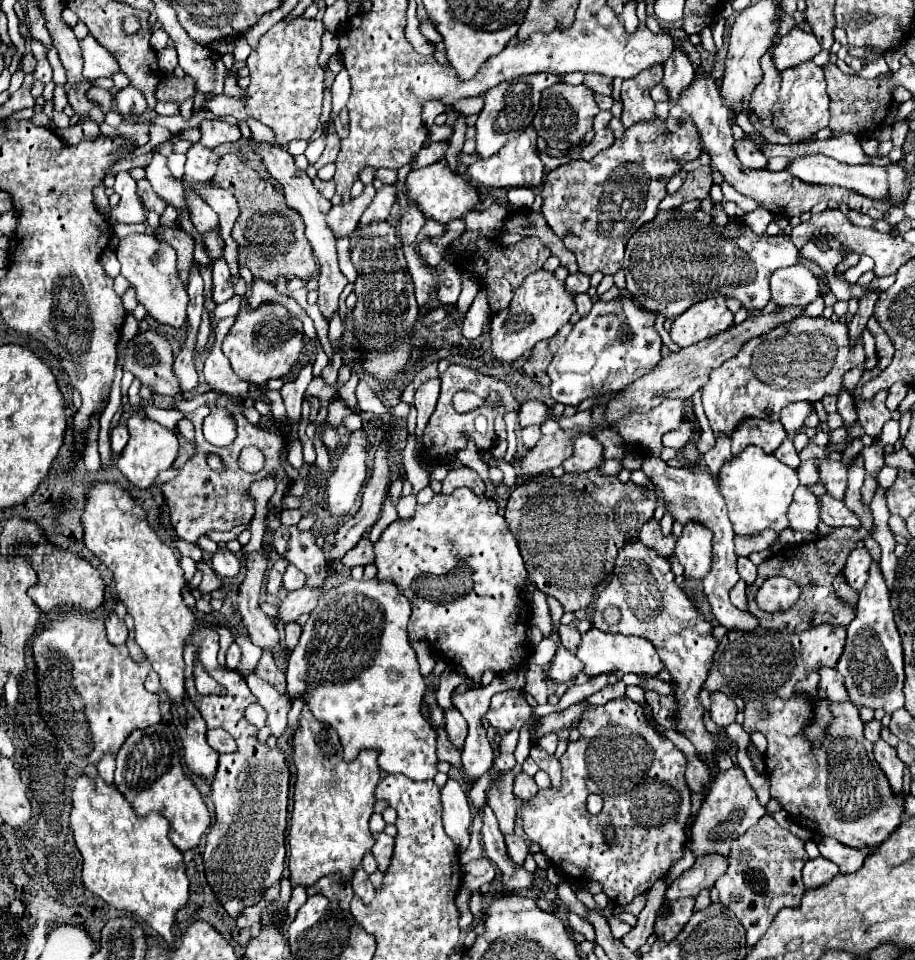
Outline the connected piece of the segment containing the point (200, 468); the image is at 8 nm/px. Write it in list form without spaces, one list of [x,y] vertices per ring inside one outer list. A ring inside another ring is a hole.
[[[220,396],[216,400],[216,406],[218,408],[228,408],[234,414],[234,420],[236,420],[236,426],[238,426],[236,440],[230,446],[226,446],[226,448],[216,448],[216,446],[208,444],[206,438],[202,436],[202,422],[204,422],[206,414],[210,412],[210,408],[208,406],[200,406],[194,412],[188,412],[186,418],[194,424],[194,432],[196,432],[196,438],[194,438],[196,454],[178,470],[176,478],[168,480],[162,486],[162,494],[164,494],[166,504],[170,508],[172,526],[176,530],[178,538],[182,538],[186,542],[196,542],[202,534],[208,534],[210,530],[226,532],[226,530],[232,530],[238,524],[252,522],[252,518],[254,518],[254,502],[246,494],[248,486],[254,480],[260,480],[260,478],[272,474],[272,470],[276,470],[278,480],[282,480],[286,476],[284,468],[280,466],[280,450],[282,450],[282,446],[286,446],[284,436],[276,436],[276,434],[270,434],[270,432],[262,430],[260,426],[252,426],[246,420],[246,416],[240,410],[240,406],[234,400],[230,400],[228,396]],[[250,444],[258,446],[264,452],[264,456],[266,456],[264,470],[260,470],[256,474],[248,474],[242,468],[238,468],[238,454],[240,454],[240,450],[244,446],[250,446]],[[208,454],[216,454],[216,456],[222,458],[222,462],[224,462],[224,470],[222,472],[216,472],[216,470],[212,470],[208,466],[208,462],[206,462]]]

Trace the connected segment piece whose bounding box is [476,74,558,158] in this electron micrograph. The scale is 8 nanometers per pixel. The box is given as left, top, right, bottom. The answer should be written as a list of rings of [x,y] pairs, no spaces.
[[[528,74],[524,78],[514,78],[510,82],[500,82],[484,94],[484,108],[476,122],[476,152],[482,158],[494,156],[510,138],[516,138],[526,126],[532,124],[532,118],[538,110],[538,98],[544,88],[556,84],[558,78],[554,74]]]

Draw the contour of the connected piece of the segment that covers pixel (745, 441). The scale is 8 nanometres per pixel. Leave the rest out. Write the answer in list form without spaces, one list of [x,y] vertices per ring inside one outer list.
[[[748,418],[732,434],[732,456],[740,454],[744,446],[758,446],[766,454],[774,454],[774,450],[780,446],[784,438],[786,430],[780,422]]]

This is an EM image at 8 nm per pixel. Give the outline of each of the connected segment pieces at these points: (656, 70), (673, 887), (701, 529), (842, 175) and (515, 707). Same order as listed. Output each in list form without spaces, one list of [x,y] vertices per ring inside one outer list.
[[[652,66],[652,70],[644,70],[644,74],[638,74],[636,78],[622,82],[622,124],[624,128],[630,128],[636,122],[652,120],[654,114],[654,102],[650,98],[650,90],[662,80],[662,66]]]
[[[702,854],[696,858],[694,866],[682,872],[666,890],[666,902],[672,898],[696,896],[704,888],[712,888],[714,882],[728,870],[728,858],[720,858],[718,854]]]
[[[700,522],[684,524],[684,530],[676,542],[674,556],[684,566],[686,578],[704,578],[710,570],[710,542],[712,532]]]
[[[814,154],[814,156],[802,156],[796,158],[790,166],[788,172],[794,174],[796,178],[800,178],[802,182],[808,184],[830,184],[830,186],[840,186],[840,188],[848,188],[854,190],[870,200],[880,200],[880,202],[888,202],[892,200],[892,196],[888,194],[888,178],[886,178],[886,168],[884,166],[872,166],[872,164],[860,164],[860,166],[850,166],[850,164],[842,164],[834,158],[822,156],[822,154]]]
[[[508,690],[492,696],[490,710],[486,714],[486,720],[492,728],[522,728],[530,722],[532,708],[528,706],[522,690]]]

